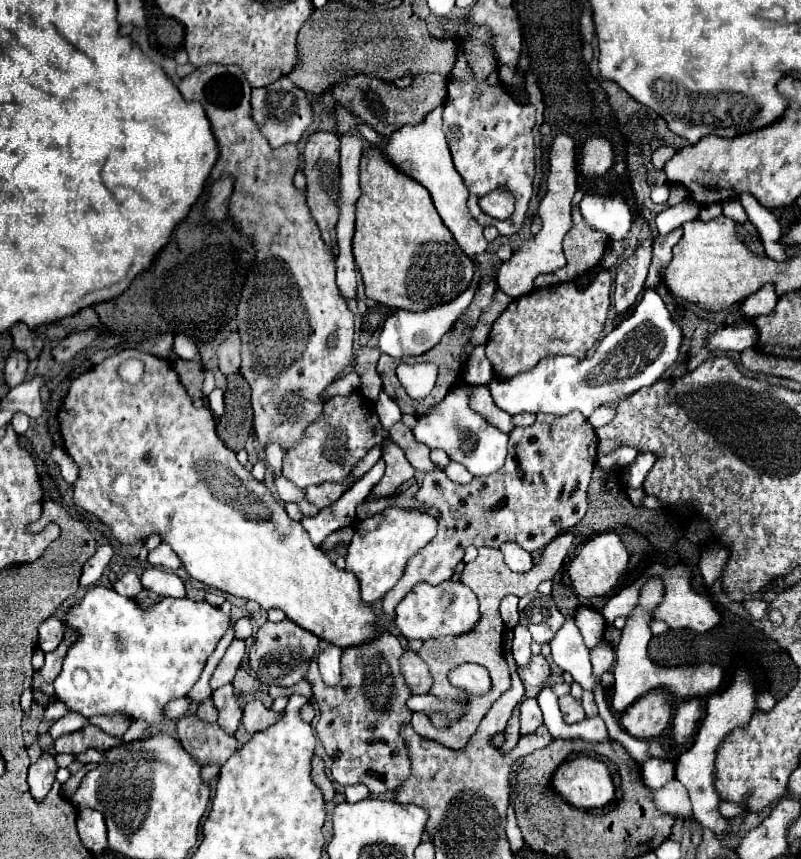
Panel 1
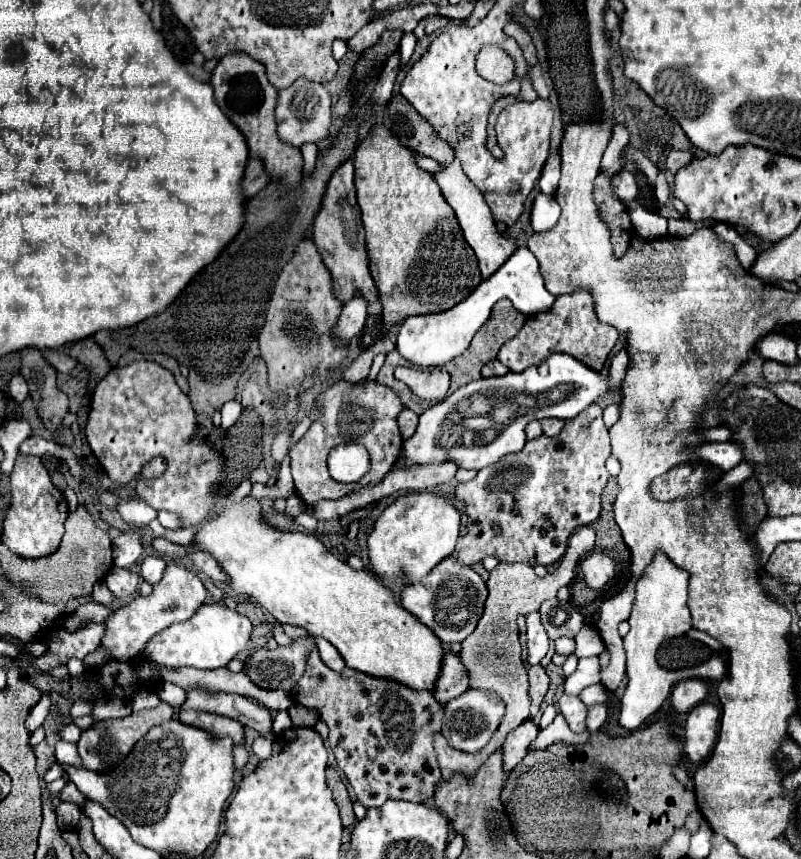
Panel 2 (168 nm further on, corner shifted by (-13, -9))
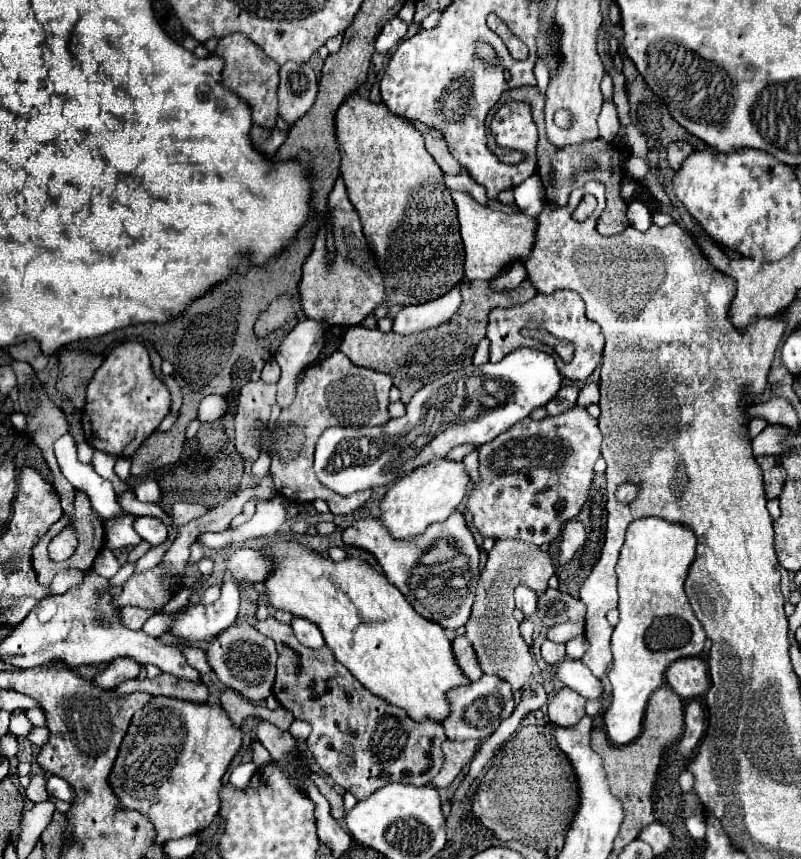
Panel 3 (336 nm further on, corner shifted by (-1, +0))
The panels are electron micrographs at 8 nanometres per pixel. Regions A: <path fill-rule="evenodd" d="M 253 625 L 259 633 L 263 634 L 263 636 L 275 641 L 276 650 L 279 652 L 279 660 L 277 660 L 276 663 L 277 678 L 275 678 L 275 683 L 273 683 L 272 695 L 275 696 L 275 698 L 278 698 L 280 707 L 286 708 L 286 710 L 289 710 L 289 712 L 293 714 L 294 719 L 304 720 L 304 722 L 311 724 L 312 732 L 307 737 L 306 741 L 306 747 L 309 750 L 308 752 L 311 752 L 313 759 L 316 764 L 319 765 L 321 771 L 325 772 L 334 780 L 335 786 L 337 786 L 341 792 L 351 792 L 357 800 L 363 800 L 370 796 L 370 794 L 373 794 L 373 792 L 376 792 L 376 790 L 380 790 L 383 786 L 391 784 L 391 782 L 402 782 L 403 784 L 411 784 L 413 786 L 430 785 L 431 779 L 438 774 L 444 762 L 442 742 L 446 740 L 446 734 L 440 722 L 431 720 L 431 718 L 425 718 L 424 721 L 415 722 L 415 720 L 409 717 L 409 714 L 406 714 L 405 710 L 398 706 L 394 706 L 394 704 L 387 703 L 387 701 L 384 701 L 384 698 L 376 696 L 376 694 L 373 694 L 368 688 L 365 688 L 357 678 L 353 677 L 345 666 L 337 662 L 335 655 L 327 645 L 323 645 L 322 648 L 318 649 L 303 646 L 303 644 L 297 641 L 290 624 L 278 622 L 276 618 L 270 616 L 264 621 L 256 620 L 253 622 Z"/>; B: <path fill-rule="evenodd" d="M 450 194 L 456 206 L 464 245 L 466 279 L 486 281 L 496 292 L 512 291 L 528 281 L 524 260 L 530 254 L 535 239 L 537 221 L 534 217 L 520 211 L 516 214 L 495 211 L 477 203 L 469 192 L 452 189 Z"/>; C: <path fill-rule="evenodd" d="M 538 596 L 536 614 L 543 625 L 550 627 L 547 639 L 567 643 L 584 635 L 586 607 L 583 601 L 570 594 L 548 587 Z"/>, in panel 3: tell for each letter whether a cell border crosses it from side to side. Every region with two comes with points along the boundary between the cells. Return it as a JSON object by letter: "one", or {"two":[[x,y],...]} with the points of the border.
{"A":"one","B":{"two":[[523,261],[519,258],[513,259],[498,274],[486,281]]},"C":{"two":[[583,623],[566,621],[550,627]]}}

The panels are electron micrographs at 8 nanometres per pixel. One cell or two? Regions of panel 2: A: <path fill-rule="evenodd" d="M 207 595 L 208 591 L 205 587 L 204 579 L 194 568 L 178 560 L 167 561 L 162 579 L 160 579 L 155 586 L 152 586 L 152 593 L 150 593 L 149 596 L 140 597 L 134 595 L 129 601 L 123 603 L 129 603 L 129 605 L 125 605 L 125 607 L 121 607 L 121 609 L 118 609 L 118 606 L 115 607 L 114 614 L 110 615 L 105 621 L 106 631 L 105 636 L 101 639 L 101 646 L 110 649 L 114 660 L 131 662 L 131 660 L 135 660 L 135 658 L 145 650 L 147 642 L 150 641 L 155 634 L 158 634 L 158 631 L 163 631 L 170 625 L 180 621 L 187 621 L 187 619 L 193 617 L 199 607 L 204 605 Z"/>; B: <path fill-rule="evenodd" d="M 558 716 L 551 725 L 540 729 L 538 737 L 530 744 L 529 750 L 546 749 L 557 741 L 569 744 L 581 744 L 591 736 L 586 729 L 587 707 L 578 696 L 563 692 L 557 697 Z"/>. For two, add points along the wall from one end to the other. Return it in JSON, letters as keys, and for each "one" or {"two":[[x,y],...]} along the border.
{"A":"one","B":{"two":[[559,715],[563,717],[566,724],[574,732],[579,733],[586,730]]}}

